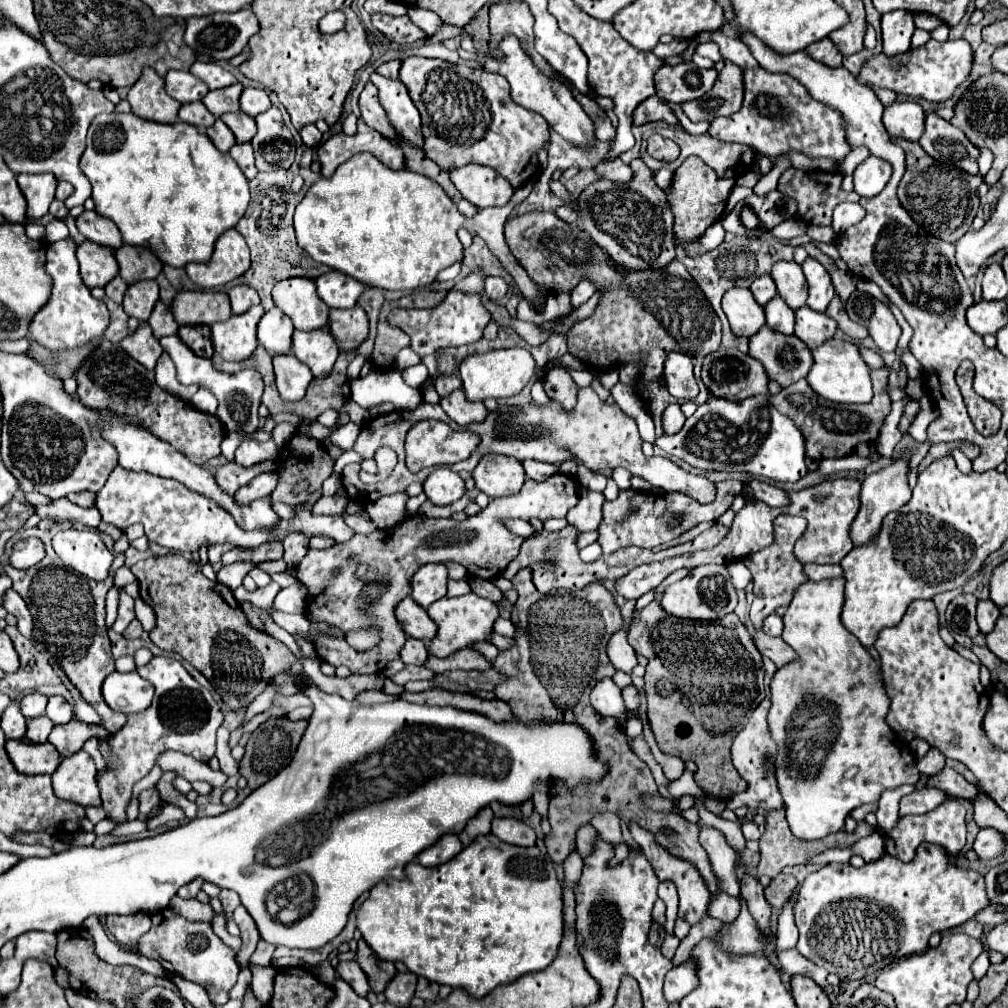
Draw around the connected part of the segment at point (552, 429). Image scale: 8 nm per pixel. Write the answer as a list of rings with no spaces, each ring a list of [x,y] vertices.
[[[584,387],[578,391],[578,403],[572,411],[566,411],[558,401],[550,401],[546,405],[526,403],[526,405],[500,405],[496,413],[488,413],[488,417],[480,423],[468,425],[470,431],[480,435],[480,445],[472,453],[470,459],[462,463],[450,465],[452,471],[468,471],[472,473],[482,455],[500,453],[514,457],[518,461],[536,459],[560,465],[562,461],[580,461],[590,471],[606,471],[614,467],[624,467],[632,475],[638,475],[652,483],[654,487],[662,487],[664,491],[686,491],[698,503],[714,501],[716,489],[714,483],[706,477],[686,473],[676,463],[664,457],[644,457],[642,439],[636,427],[636,421],[626,415],[618,405],[606,405],[598,399],[592,387]]]

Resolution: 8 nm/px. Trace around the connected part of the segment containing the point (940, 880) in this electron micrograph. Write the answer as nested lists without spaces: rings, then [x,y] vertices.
[[[922,843],[910,863],[902,863],[888,853],[860,869],[852,867],[850,863],[830,863],[820,867],[816,873],[810,873],[798,887],[798,897],[794,903],[794,919],[800,931],[798,951],[812,963],[838,975],[842,981],[868,979],[890,965],[896,955],[906,957],[926,951],[932,933],[966,923],[988,903],[984,877],[976,871],[960,869],[958,865],[950,863],[948,853],[940,845]]]

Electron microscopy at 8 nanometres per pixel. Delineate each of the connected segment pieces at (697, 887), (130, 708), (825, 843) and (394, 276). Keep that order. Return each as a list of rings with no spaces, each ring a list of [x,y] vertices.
[[[630,821],[628,829],[630,829],[630,833],[632,833],[634,841],[640,845],[640,849],[642,849],[642,851],[646,853],[646,857],[652,861],[654,871],[658,873],[658,879],[660,879],[660,881],[672,881],[672,883],[676,885],[678,899],[680,899],[680,903],[678,903],[678,917],[686,919],[690,925],[698,923],[698,921],[706,915],[708,903],[710,903],[710,899],[712,899],[712,895],[710,895],[710,891],[708,891],[708,887],[706,887],[706,881],[704,881],[704,877],[700,875],[700,871],[698,871],[690,861],[670,855],[662,845],[658,845],[658,843],[656,843],[654,833],[646,831],[646,829],[644,829],[644,827],[640,827],[638,823]]]
[[[136,671],[110,673],[102,683],[102,697],[110,709],[120,713],[136,713],[150,707],[154,687]]]
[[[784,807],[780,809],[774,809],[768,813],[768,821],[766,821],[766,831],[762,833],[760,837],[760,853],[762,853],[762,859],[760,859],[760,865],[758,865],[758,877],[762,875],[768,875],[768,877],[776,877],[784,867],[788,865],[802,865],[806,863],[806,859],[810,859],[812,855],[818,855],[826,849],[832,849],[832,847],[850,847],[852,843],[856,843],[858,839],[862,837],[868,837],[874,829],[870,825],[866,825],[864,821],[858,823],[858,827],[852,831],[852,833],[846,833],[846,831],[840,831],[836,833],[834,837],[824,837],[824,839],[818,839],[818,841],[802,841],[798,837],[794,837],[790,833],[790,827],[786,823],[786,815],[784,815]]]
[[[358,153],[350,161],[336,167],[332,177],[320,177],[304,195],[304,199],[298,203],[294,211],[294,229],[296,229],[296,241],[298,245],[318,263],[332,267],[334,271],[340,271],[344,275],[350,275],[352,279],[378,289],[394,291],[412,291],[418,287],[426,287],[436,281],[436,275],[450,267],[450,261],[460,259],[458,251],[458,229],[465,228],[469,232],[475,232],[490,247],[490,251],[500,259],[504,269],[512,275],[516,281],[522,297],[526,301],[534,301],[534,305],[540,309],[544,301],[544,293],[538,289],[538,285],[528,277],[528,273],[522,269],[522,265],[516,261],[516,257],[510,253],[508,243],[504,239],[504,223],[512,209],[522,203],[534,183],[528,181],[524,187],[520,187],[508,205],[504,207],[488,207],[479,210],[472,218],[467,219],[456,209],[454,203],[450,203],[450,197],[444,193],[444,189],[410,169],[390,169],[384,163],[380,163],[372,153]]]

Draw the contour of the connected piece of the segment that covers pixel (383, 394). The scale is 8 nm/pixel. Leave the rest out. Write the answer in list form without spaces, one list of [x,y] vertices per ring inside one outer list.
[[[372,371],[366,377],[360,377],[350,383],[352,395],[364,409],[378,407],[386,401],[392,401],[396,409],[416,409],[422,403],[420,389],[412,389],[404,383],[400,371]]]

